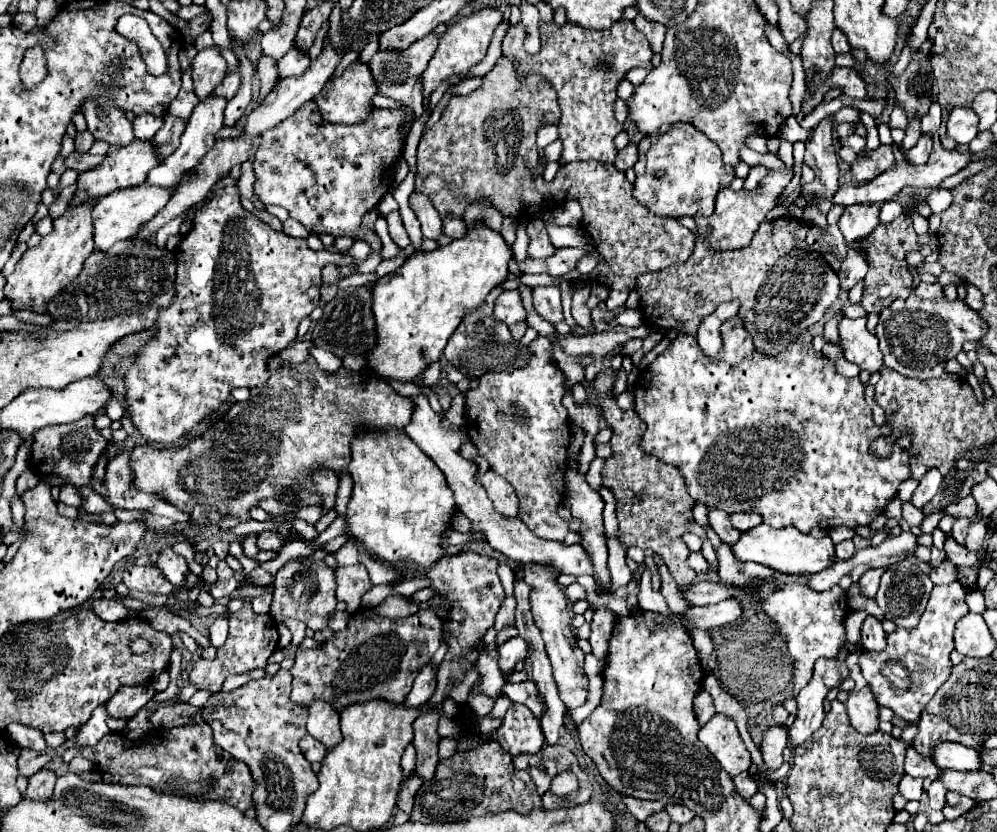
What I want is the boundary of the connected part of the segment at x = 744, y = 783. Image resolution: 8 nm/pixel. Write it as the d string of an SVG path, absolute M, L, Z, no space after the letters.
M742 773L742 775L734 777L734 785L738 787L738 791L740 791L746 799L752 797L752 793L754 793L754 781L748 777L748 773Z

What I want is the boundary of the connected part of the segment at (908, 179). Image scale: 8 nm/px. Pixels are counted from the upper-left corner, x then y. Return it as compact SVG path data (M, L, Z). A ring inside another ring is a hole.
M936 139L936 141L934 141L932 155L930 155L928 163L922 165L922 167L910 165L910 163L906 161L904 153L898 151L898 147L894 147L894 155L896 155L896 165L894 165L892 169L884 171L882 175L878 175L874 181L870 181L870 183L866 183L866 185L862 185L862 187L840 185L840 189L838 189L836 197L834 197L834 203L838 203L838 205L854 205L854 203L878 203L878 205L882 205L884 201L894 199L894 195L900 193L904 187L926 189L926 191L936 189L942 179L946 179L946 177L950 177L950 175L954 175L954 173L958 173L958 171L962 171L964 167L968 167L974 153L972 153L972 151L964 151L964 153L960 153L960 151L948 151L948 149L944 149L944 147L938 143L938 139Z

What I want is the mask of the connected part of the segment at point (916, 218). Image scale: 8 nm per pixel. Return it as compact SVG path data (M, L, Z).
M913 205L909 206L909 209L912 211L912 223L913 228L916 231L918 235L926 234L929 230L929 225L927 225L927 219L924 219L922 216L918 215L916 213L916 210L914 209Z

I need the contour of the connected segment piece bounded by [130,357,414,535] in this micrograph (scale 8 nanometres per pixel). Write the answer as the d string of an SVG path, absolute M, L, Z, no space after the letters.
M272 357L268 369L270 379L264 387L252 389L248 401L232 405L224 419L220 419L202 437L196 437L190 445L182 449L156 449L150 445L138 445L132 449L130 469L134 473L134 489L156 495L190 515L190 527L174 531L172 535L200 533L208 525L204 519L206 511L216 511L222 515L218 527L224 531L228 527L236 527L238 523L250 521L250 509L258 507L262 499L284 501L288 497L288 487L308 481L316 469L332 469L336 473L348 471L350 443L362 427L396 427L402 431L414 413L412 399L398 395L388 381L374 377L362 381L360 373L348 371L346 367L340 367L336 373L328 373L318 367L314 357L308 357L300 365L282 363L282 359Z

